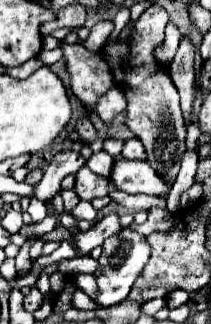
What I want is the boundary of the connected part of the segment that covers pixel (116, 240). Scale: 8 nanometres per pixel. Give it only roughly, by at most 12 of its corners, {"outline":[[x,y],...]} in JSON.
{"outline":[[123,228],[103,242],[99,308],[125,300],[145,268],[145,236]]}

